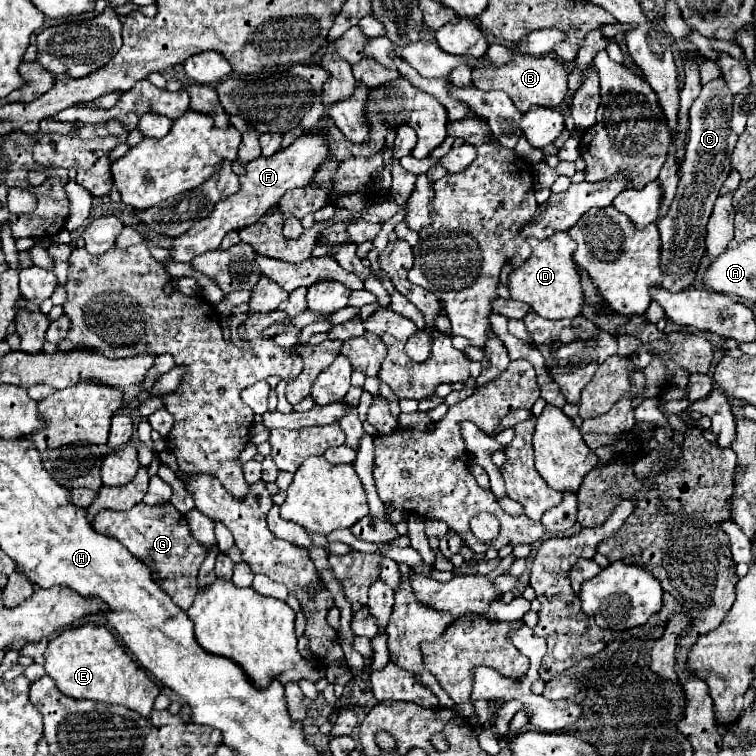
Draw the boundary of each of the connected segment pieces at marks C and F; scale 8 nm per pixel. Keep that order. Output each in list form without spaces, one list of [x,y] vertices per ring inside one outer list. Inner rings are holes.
[[[715,79],[701,89],[701,95],[695,99],[689,111],[691,127],[689,139],[685,143],[685,157],[681,163],[681,179],[677,195],[669,213],[657,223],[661,233],[661,287],[669,291],[681,291],[689,287],[695,279],[697,265],[705,251],[705,233],[707,219],[713,211],[713,203],[719,195],[723,181],[731,171],[731,151],[737,143],[737,135],[731,129],[731,111],[733,95],[727,91],[723,79]]]
[[[321,127],[317,133],[307,133],[307,135],[297,137],[289,147],[279,149],[271,157],[261,155],[255,161],[249,161],[245,165],[247,173],[239,177],[241,191],[227,197],[225,201],[219,201],[215,205],[215,209],[211,211],[211,215],[197,221],[187,233],[177,237],[173,241],[173,247],[169,249],[173,259],[179,263],[191,263],[193,257],[203,255],[211,249],[217,249],[221,239],[229,231],[243,229],[243,227],[255,223],[271,205],[275,205],[285,195],[285,191],[295,189],[295,187],[307,187],[311,183],[311,177],[313,177],[317,165],[321,165],[329,157],[329,145],[325,143],[323,137],[327,137],[327,131]]]

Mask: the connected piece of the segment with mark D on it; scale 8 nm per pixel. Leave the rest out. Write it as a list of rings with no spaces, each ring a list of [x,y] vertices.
[[[553,233],[547,239],[531,239],[531,257],[509,273],[509,293],[515,301],[525,301],[545,319],[573,319],[581,313],[583,291],[573,265],[575,241],[565,233]]]

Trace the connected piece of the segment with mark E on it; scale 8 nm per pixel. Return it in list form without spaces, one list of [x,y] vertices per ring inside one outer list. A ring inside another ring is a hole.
[[[95,623],[69,627],[51,639],[45,651],[45,671],[63,695],[125,705],[137,711],[141,717],[149,717],[155,697],[159,695],[159,687],[119,645],[115,635],[107,627]]]

